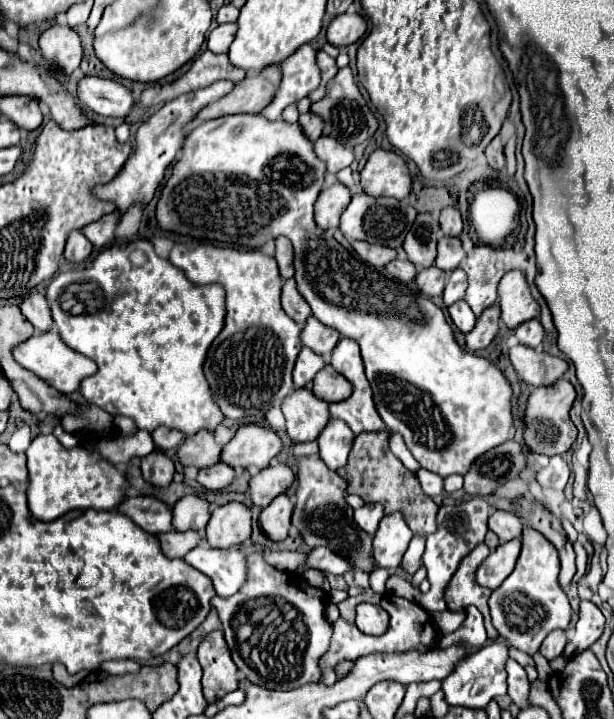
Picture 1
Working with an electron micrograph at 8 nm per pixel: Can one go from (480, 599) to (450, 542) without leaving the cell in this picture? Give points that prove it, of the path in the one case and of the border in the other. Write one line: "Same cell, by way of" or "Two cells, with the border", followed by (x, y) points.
Two cells, with the border (447, 610), (444, 595), (452, 577), (456, 574), (462, 559), (467, 557), (480, 543), (484, 542)

